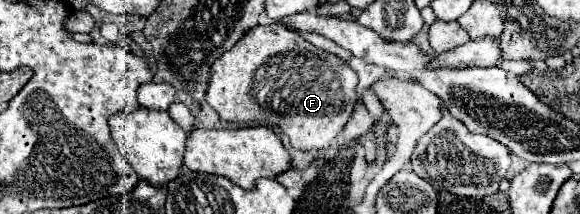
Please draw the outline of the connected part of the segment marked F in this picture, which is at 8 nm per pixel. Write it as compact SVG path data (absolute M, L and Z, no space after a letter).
M280 22L250 28L232 50L224 52L210 70L210 86L206 90L208 104L228 122L258 122L274 126L290 138L296 150L326 148L330 140L346 126L356 106L358 74L346 64L346 60L320 50L306 42L298 32L286 28Z

